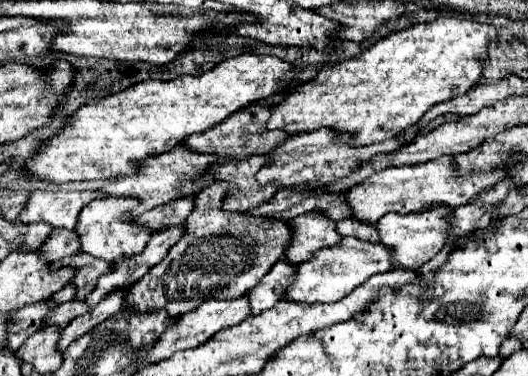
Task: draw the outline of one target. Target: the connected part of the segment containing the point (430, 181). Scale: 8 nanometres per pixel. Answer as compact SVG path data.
M443 155L429 163L409 165L409 167L387 167L375 175L371 175L367 181L351 187L345 193L345 199L349 199L349 209L353 211L355 219L361 219L363 223L377 223L385 213L401 213L407 215L409 211L425 211L425 207L433 207L433 203L445 203L445 207L459 207L467 203L467 199L479 195L481 191L493 187L497 181L505 177L505 167L493 169L489 173L473 171L465 177L455 177L457 165L451 155Z

